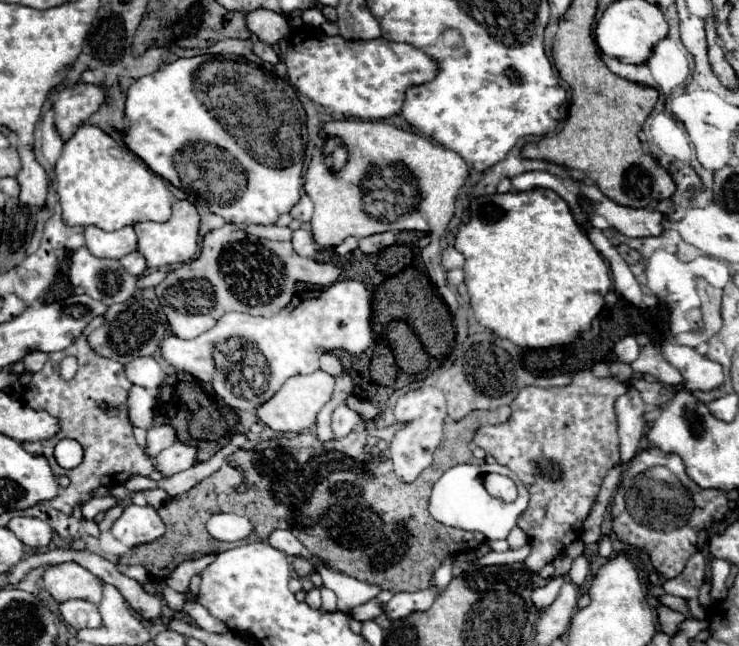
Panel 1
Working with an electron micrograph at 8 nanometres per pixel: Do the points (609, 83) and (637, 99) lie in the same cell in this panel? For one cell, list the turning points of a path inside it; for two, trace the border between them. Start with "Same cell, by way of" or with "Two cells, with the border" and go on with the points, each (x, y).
Same cell, by way of (621, 90)

